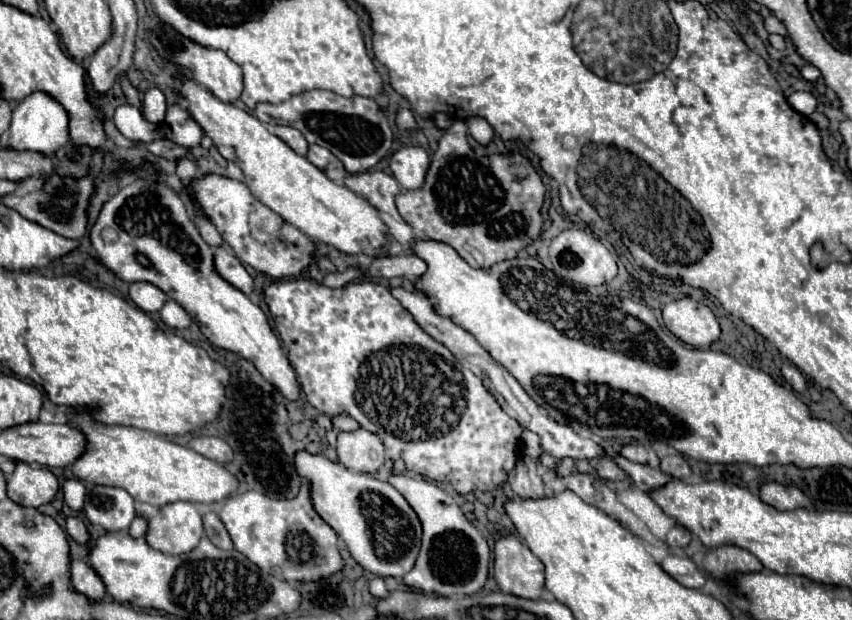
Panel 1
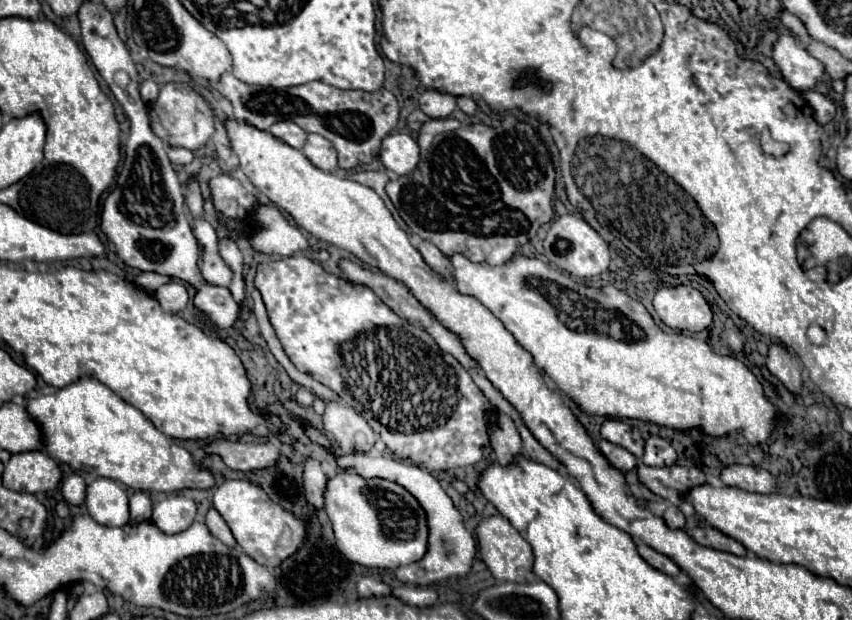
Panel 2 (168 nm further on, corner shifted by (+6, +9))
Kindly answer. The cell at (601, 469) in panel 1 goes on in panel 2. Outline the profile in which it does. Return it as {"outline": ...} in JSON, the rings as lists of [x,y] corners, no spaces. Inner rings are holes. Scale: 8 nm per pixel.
{"outline":[[[605,439],[599,441],[599,449],[601,449],[601,453],[609,459],[609,463],[611,463],[613,467],[617,467],[619,471],[623,471],[623,473],[635,469],[637,463],[639,463],[639,459],[637,459],[633,453],[629,453],[627,449],[623,449],[623,447],[615,445],[615,443],[609,443],[609,441],[605,441]]]}

